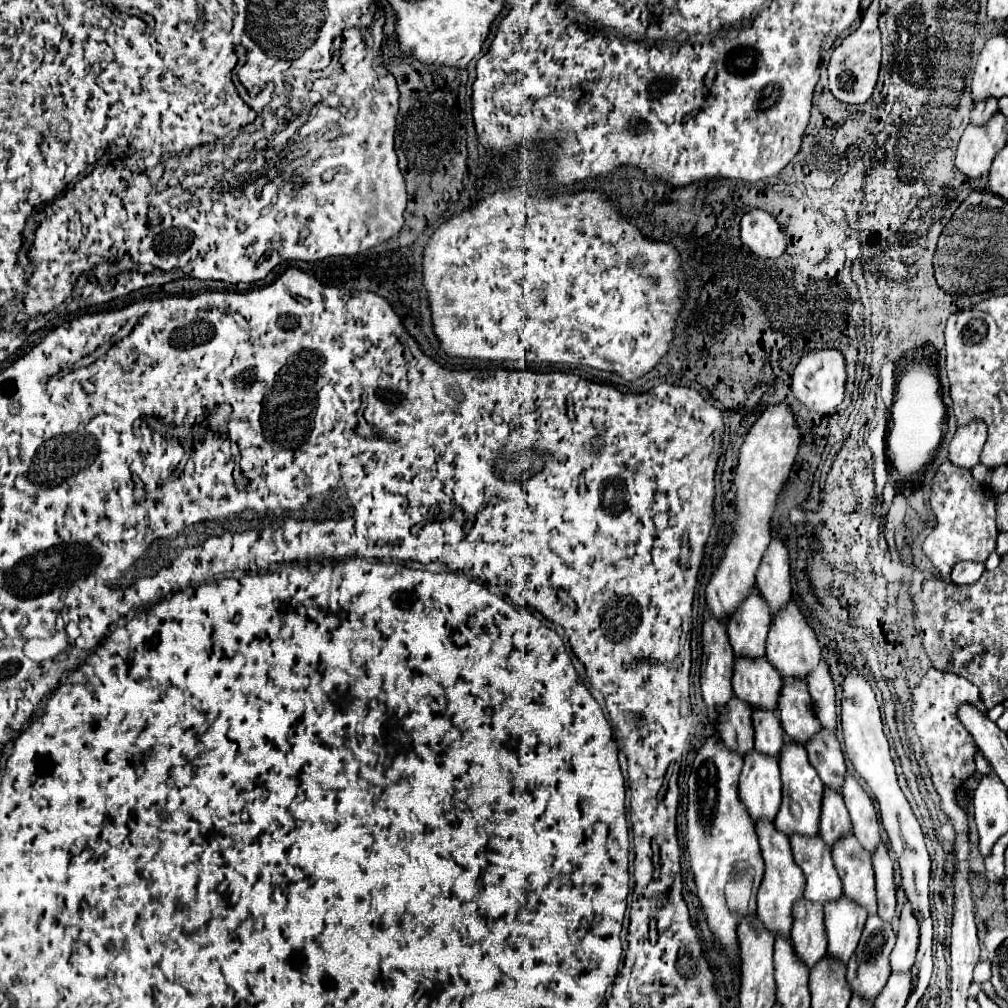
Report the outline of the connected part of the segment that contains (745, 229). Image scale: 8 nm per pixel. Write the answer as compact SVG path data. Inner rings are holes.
M760 209L748 211L742 217L740 239L754 255L762 259L782 255L786 249L786 237L782 235L778 221Z

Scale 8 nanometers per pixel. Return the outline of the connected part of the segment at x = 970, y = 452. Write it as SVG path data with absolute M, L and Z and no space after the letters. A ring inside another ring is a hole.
M974 419L966 423L966 427L958 427L952 441L950 441L950 461L958 467L972 469L978 463L980 451L986 443L988 427L982 423L982 419Z

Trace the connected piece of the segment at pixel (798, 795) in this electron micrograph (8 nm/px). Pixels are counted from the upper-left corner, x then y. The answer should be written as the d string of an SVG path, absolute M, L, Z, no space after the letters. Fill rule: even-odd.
M788 743L782 749L782 755L778 759L780 763L780 773L782 773L782 807L776 815L774 825L778 831L782 831L786 837L788 835L806 835L806 837L816 837L818 835L818 823L820 823L820 813L822 813L822 795L824 795L824 785L814 771L814 767L808 761L806 749L798 747L796 743ZM792 805L800 807L800 815L792 815Z

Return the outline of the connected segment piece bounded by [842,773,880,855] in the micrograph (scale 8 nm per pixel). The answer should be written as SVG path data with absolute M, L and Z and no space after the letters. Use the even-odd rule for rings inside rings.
M850 773L846 775L846 783L842 787L842 797L844 797L844 803L846 803L850 819L852 819L854 837L872 855L880 843L878 813L872 805L872 799Z

